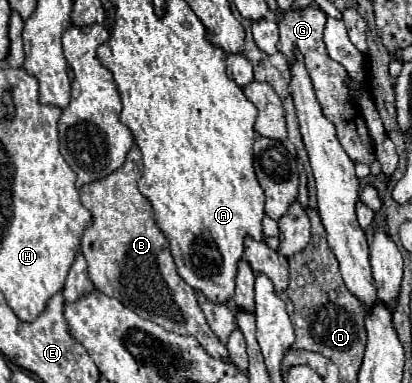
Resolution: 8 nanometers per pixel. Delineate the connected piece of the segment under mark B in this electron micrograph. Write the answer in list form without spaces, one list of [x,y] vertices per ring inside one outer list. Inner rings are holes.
[[[133,145],[119,171],[79,189],[83,207],[93,215],[93,223],[85,229],[81,239],[81,253],[89,265],[89,279],[95,289],[107,297],[119,299],[139,317],[149,319],[171,333],[197,337],[197,341],[201,341],[201,345],[205,345],[213,357],[225,357],[225,361],[229,361],[225,345],[217,341],[215,333],[205,321],[205,315],[201,313],[195,291],[177,275],[173,257],[169,253],[169,243],[155,225],[149,201],[137,189],[141,171],[141,151]]]

